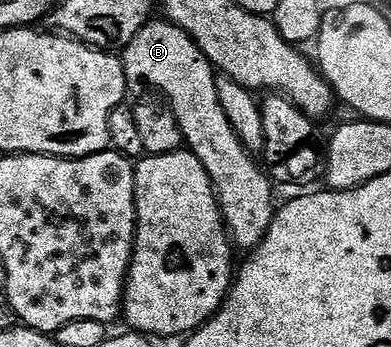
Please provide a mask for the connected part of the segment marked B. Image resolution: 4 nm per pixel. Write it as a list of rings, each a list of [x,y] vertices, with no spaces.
[[[163,18],[157,20],[148,22],[132,40],[126,41],[122,49],[123,73],[127,79],[128,89],[156,88],[157,91],[163,92],[162,99],[169,105],[183,131],[184,145],[201,162],[201,166],[205,166],[211,184],[215,187],[215,197],[223,215],[223,223],[227,225],[227,234],[232,245],[236,249],[254,250],[265,238],[271,219],[275,217],[277,211],[275,196],[271,193],[273,181],[257,162],[255,165],[251,158],[252,153],[237,138],[229,118],[225,118],[225,110],[221,110],[221,102],[217,98],[215,85],[217,73],[205,58],[203,51],[195,45],[193,38],[189,38],[189,34],[185,34],[176,24]]]

